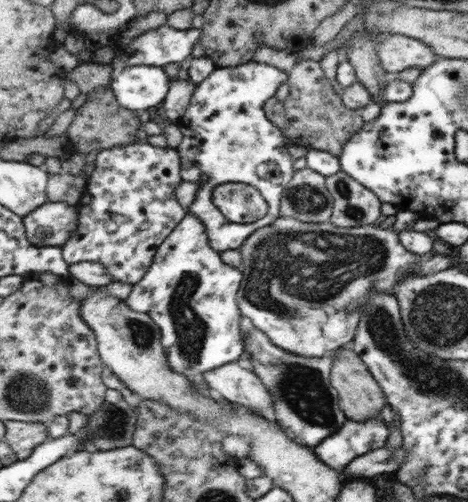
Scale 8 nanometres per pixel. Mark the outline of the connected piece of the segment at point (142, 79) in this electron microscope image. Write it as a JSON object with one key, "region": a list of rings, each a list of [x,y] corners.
{"region":[[[114,57],[111,88],[123,108],[138,111],[157,106],[167,96],[171,78],[161,66],[129,65]]]}

